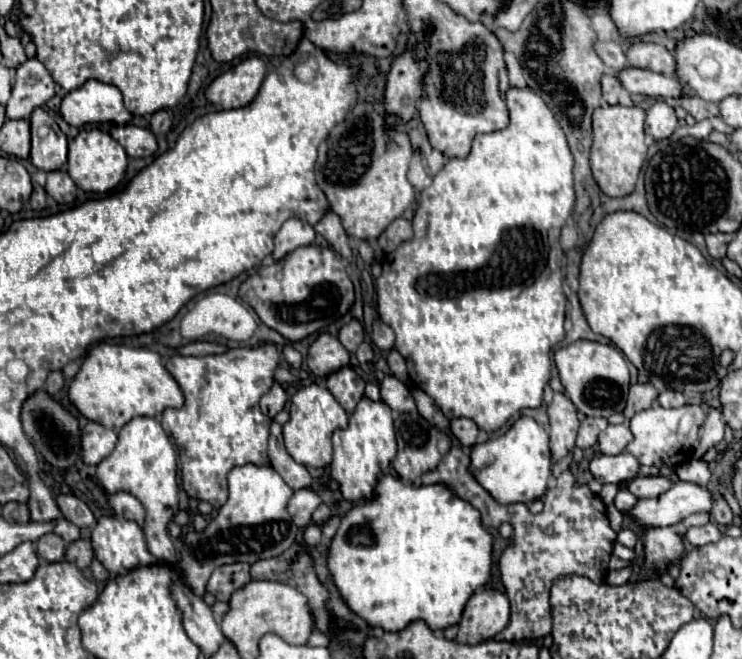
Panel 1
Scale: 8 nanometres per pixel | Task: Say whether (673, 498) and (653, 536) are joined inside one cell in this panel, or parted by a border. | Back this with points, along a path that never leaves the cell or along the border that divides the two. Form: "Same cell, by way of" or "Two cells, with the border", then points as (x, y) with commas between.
Two cells, with the border (640, 528), (645, 526), (669, 527), (670, 525), (680, 523), (680, 521), (694, 513), (710, 514)

